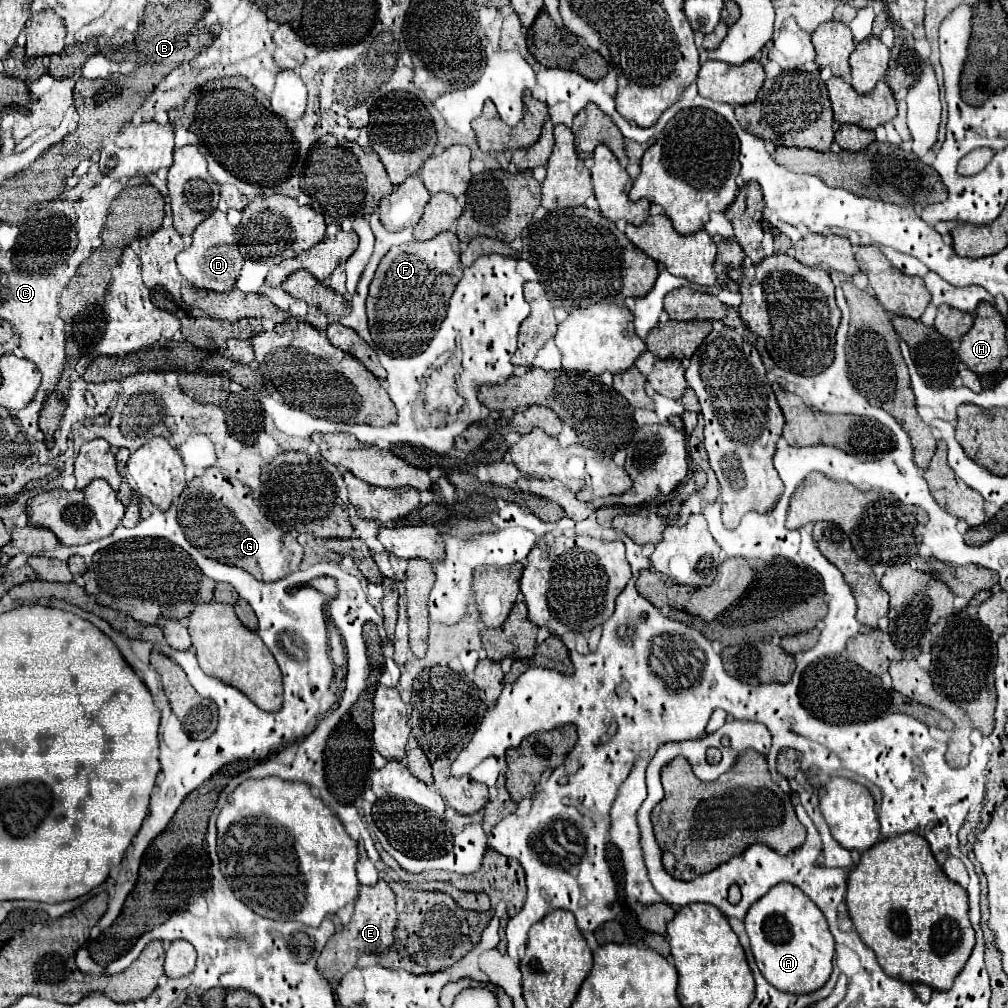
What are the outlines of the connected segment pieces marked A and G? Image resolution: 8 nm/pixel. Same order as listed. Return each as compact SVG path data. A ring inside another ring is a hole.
M783 882L759 898L745 916L745 930L755 962L773 988L789 994L811 994L829 980L835 940L823 912L797 886Z
M207 472L205 478L189 482L183 496L179 496L175 502L175 508L181 530L189 544L199 548L203 556L211 560L243 568L261 582L281 580L295 572L301 564L301 544L289 532L283 534L279 526L267 520L253 502L247 488L235 488L235 478L231 476L223 476L221 472Z

